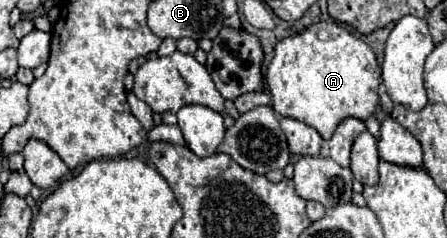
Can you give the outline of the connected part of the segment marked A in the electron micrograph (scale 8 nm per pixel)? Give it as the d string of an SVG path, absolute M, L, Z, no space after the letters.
M316 22L316 24L308 26L308 28L304 28L302 32L294 34L294 36L288 36L288 38L284 38L284 40L280 40L280 42L276 44L276 48L274 48L274 58L272 58L272 62L268 64L268 70L266 70L266 82L268 82L268 90L270 90L270 94L272 94L272 108L274 108L274 112L276 112L278 116L288 116L288 118L300 120L300 122L304 122L304 124L316 128L318 134L320 134L324 140L328 140L328 138L334 134L336 126L338 126L344 118L354 116L354 118L366 120L368 116L372 116L372 112L374 112L374 108L376 108L376 102L378 102L378 84L380 84L380 74L378 74L378 70L380 70L380 66L378 66L378 60L376 60L376 56L374 56L374 50L372 50L364 40L352 36L352 34L350 34L344 26L340 26L340 24L334 24L334 22Z

